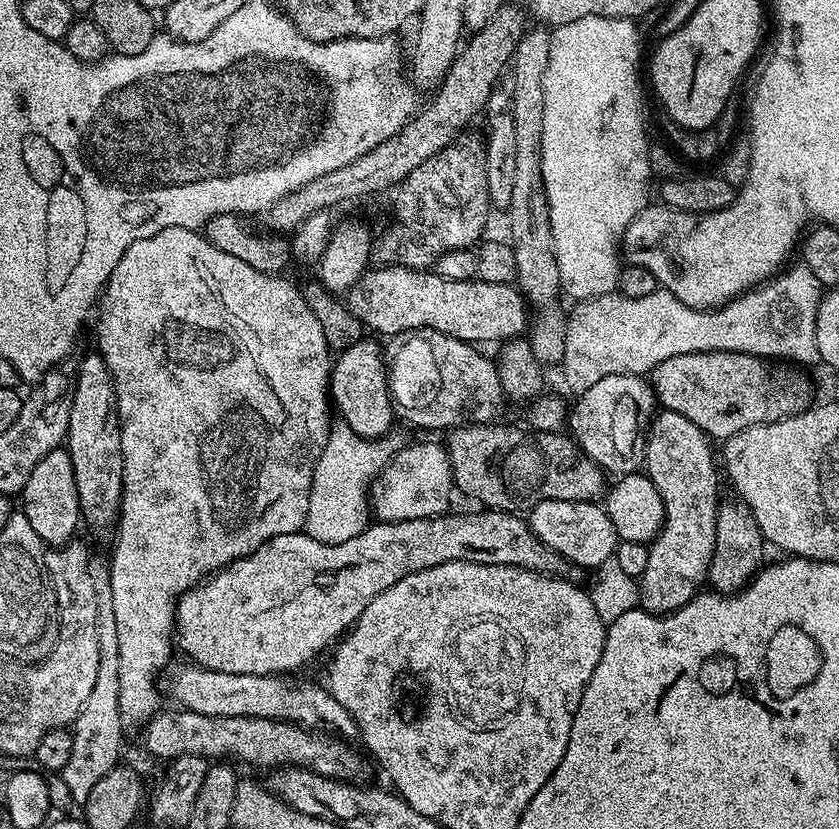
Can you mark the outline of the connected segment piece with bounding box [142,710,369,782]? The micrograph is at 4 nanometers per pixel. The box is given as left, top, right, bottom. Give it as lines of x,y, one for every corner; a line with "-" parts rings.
161,710
143,725
144,748
152,756
158,756
163,762
171,762
177,756
203,756
205,758
232,758
237,756
244,764
257,764
260,768
271,769
273,766
291,766
309,768
332,780
349,782
363,781
368,772
369,761
355,756
348,748
339,744
335,735
319,736
316,730
309,730
301,725
286,720
254,718
214,718
204,714
194,714
187,710
167,712

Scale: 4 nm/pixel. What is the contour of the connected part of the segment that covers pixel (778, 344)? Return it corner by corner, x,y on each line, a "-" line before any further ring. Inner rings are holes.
796,262
791,266
785,267
783,271
772,277
771,280
755,287
750,292
745,292
743,296
738,296
728,304
722,304
719,308
691,308
686,306
686,302
682,302
672,292
667,290
657,290
650,294
642,294
641,296
624,296
619,290
615,292
607,292
601,296
595,296
589,300
581,300
575,305
576,308
567,313
564,329
566,330
566,348
564,350
564,362
562,371
564,371
564,380
573,388
576,394
590,390
590,386
594,386
594,382
599,382
602,378
606,378
612,374
630,374
631,376
644,376
651,373
658,362
666,362
666,358
674,358
674,354
690,354
691,352
748,352
752,356
761,358
773,358
772,356
781,356
782,359
797,360
792,361
797,365
800,364
816,364
818,357
816,355
816,311
822,299
822,286
818,282
818,278
814,278
814,273
810,271
810,266
806,266
803,262

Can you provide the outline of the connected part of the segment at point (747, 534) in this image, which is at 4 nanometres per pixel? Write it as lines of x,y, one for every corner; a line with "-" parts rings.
725,499
716,510
716,541
708,567
707,583
721,594
740,592
743,588
747,588
765,563
766,541
754,514
744,505
743,500
731,499

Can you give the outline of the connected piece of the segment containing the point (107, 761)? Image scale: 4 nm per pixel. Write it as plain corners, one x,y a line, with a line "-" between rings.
99,558
92,561
92,577
98,590
98,679
94,682
94,690
90,690
90,698
86,706
79,712
78,718
72,724
74,738
73,753
70,761
60,773
65,791
82,804
94,790
99,779
104,778
110,769
117,767
117,758
122,746
122,730
124,723
118,706
118,630
114,622
114,598
110,590
109,565

